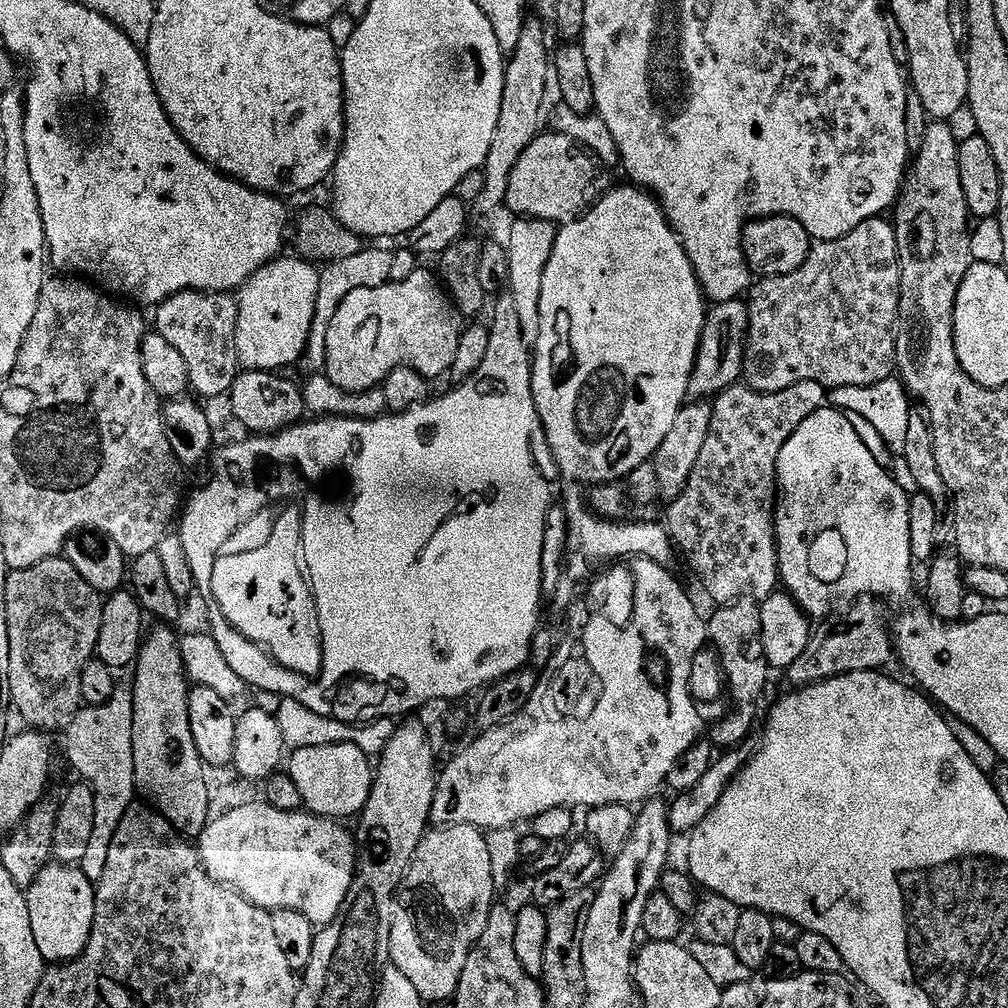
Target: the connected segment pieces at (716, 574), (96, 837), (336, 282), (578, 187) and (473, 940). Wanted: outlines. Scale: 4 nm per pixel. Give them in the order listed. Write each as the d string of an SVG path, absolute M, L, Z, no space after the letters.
M798 382L781 392L756 392L747 386L733 386L715 397L710 430L700 445L698 462L686 490L667 505L666 527L675 551L688 559L689 566L696 571L716 606L747 599L763 602L777 591L780 563L776 553L774 513L778 503L778 469L781 467L778 454L782 454L782 446L786 446L790 434L794 434L810 414L825 407L824 396L826 389L818 382Z
M113 691L103 702L95 706L81 707L76 717L63 729L64 752L72 763L72 768L77 772L79 779L91 786L94 794L94 830L90 833L90 843L82 862L78 867L84 871L86 878L97 881L102 878L106 870L106 858L110 854L110 842L114 838L114 830L122 822L122 818L128 813L128 808L137 799L138 789L136 775L134 774L134 706L132 705L131 691Z
M370 246L365 247L363 250L361 250L361 252L355 254L355 256L351 256L351 258L329 263L321 271L319 290L315 304L315 314L311 324L311 331L309 332L309 340L307 340L307 346L300 361L301 367L304 366L307 369L307 373L316 374L323 371L326 358L326 334L329 333L330 322L333 321L334 316L338 312L338 307L340 307L342 302L346 300L346 296L352 294L354 290L376 289L380 285L389 283L393 279L393 272L393 256L382 248L370 248Z
M541 133L526 148L510 176L505 207L515 217L565 224L579 219L606 191L597 161L568 136Z
M436 826L424 833L396 893L388 954L391 967L402 970L429 1005L455 997L466 958L486 930L496 893L487 838L481 829Z

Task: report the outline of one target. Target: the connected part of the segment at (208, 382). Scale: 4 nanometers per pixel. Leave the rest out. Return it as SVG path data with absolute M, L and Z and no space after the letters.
M180 292L160 303L155 312L155 331L160 332L162 338L166 338L166 342L178 350L178 354L182 354L191 391L196 391L197 397L227 397L238 375L235 346L239 318L237 297L214 292Z

